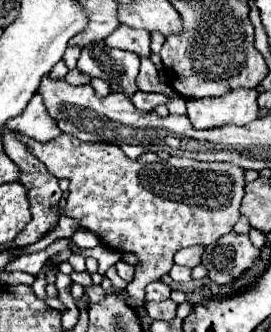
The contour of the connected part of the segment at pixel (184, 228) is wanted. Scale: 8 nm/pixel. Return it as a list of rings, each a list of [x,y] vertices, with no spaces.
[[[18,132],[16,138],[24,140],[50,174],[70,180],[66,216],[76,218],[82,228],[96,232],[108,248],[138,256],[140,266],[134,280],[126,286],[126,294],[134,302],[144,300],[142,290],[148,282],[170,272],[174,266],[172,258],[180,248],[210,246],[228,234],[240,218],[238,208],[244,196],[246,170],[234,164],[198,162],[178,156],[160,160],[152,152],[130,160],[114,144],[86,144],[66,134],[50,142],[30,140]]]

